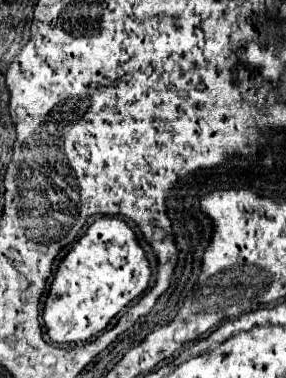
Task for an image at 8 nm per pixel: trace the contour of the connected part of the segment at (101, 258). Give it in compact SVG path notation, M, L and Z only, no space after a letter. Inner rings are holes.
M115 216L97 218L87 228L87 232L71 246L65 258L59 262L53 284L47 292L47 298L43 304L43 322L51 342L69 344L69 342L87 342L95 338L99 332L107 328L113 316L117 316L135 296L141 296L147 290L149 278L151 278L149 260L143 248L139 246L133 230Z

